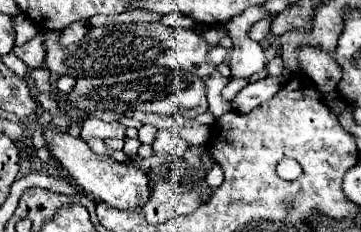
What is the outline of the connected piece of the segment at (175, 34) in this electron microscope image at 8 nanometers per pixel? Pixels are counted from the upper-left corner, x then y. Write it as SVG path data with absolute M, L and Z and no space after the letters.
M142 22L142 24L120 24L120 26L102 26L92 28L88 34L70 46L58 44L58 32L44 32L44 68L50 70L54 76L100 76L100 74L124 74L128 70L140 70L148 66L170 66L170 68L182 68L198 78L202 78L208 94L210 112L214 118L222 118L226 112L230 112L230 102L226 102L220 92L228 84L226 78L220 76L216 68L208 64L208 44L192 30L184 28L166 28L160 22Z

